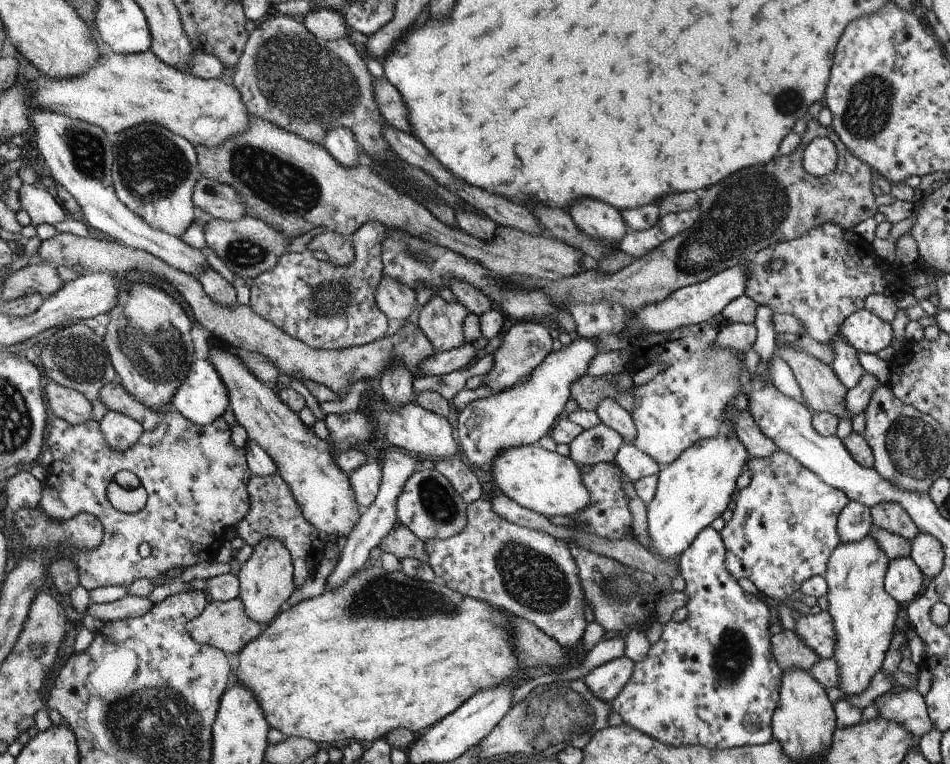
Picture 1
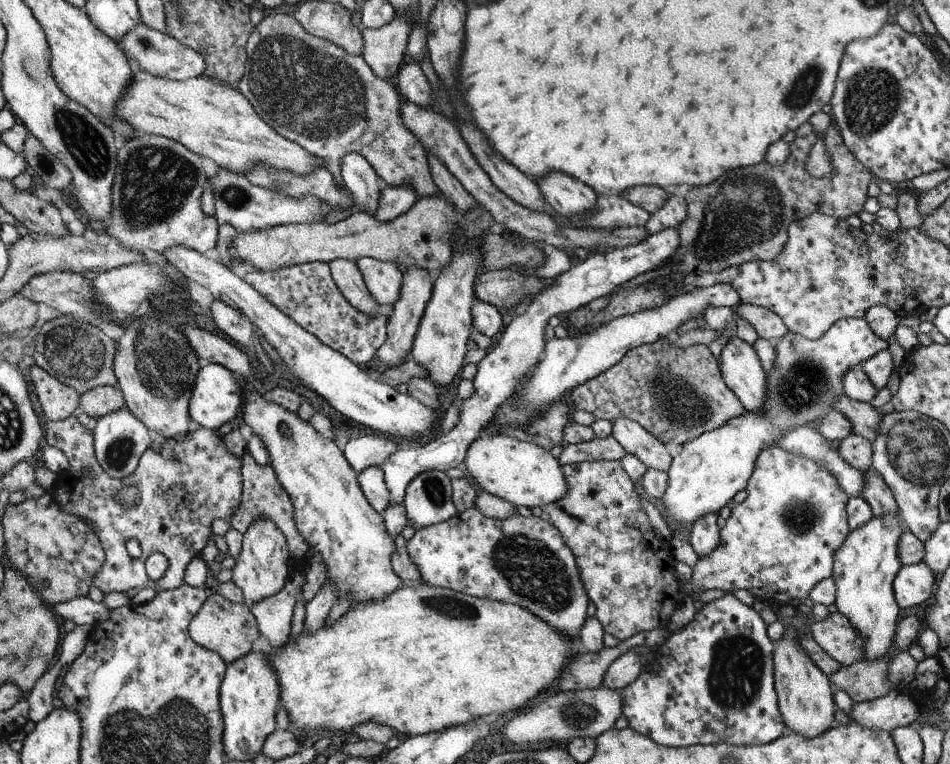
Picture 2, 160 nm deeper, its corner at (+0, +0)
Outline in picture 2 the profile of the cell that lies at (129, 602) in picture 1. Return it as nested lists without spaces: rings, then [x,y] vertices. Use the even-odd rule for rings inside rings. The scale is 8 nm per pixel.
[[[88,596],[58,603],[52,609],[60,621],[71,620],[75,625],[93,625],[96,621],[106,620],[111,611],[102,602],[95,603]]]

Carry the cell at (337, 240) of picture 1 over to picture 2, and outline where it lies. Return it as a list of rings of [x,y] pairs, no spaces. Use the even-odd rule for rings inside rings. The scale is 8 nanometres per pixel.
[[[334,259],[332,262],[329,262],[329,267],[332,269],[333,279],[336,281],[337,287],[340,289],[340,291],[342,293],[342,296],[345,296],[346,300],[349,300],[350,304],[353,304],[354,308],[357,308],[361,313],[364,313],[365,315],[368,315],[369,317],[375,317],[376,315],[380,315],[380,314],[382,314],[382,316],[388,316],[388,321],[389,321],[389,316],[390,316],[389,310],[391,309],[391,307],[390,306],[382,306],[374,298],[374,296],[372,296],[372,293],[368,290],[368,287],[365,285],[365,280],[363,279],[363,276],[361,275],[360,269],[357,267],[357,261],[351,261],[351,260],[348,260],[348,259]]]

